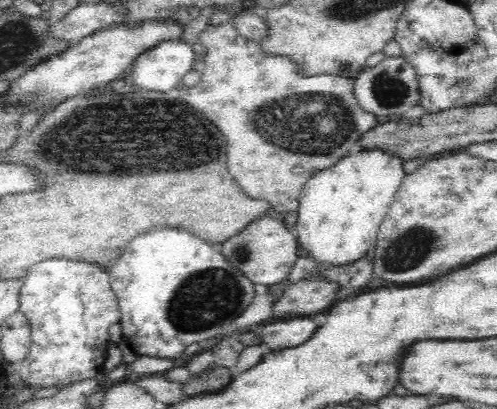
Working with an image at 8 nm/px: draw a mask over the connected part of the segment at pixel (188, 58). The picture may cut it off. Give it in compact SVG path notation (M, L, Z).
M184 40L163 41L148 52L142 53L130 69L139 87L151 91L169 91L182 82L191 69L200 67L195 49Z

